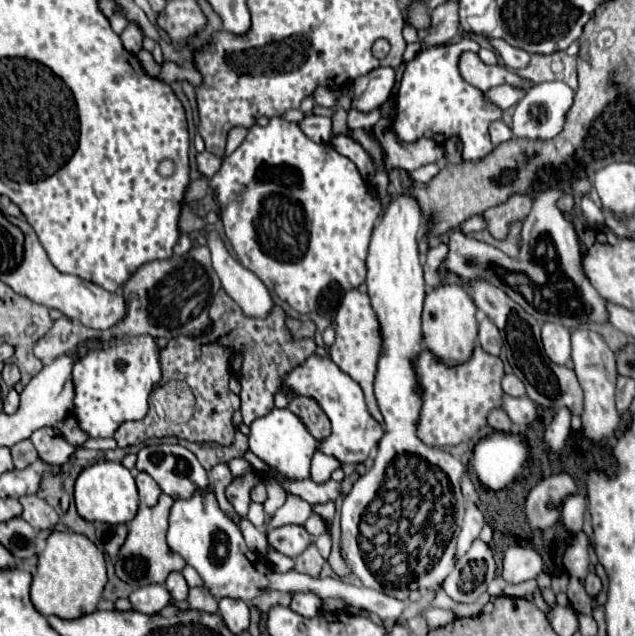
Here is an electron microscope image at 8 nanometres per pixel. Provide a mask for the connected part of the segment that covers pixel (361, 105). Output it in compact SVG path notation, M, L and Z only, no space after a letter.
M377 67L367 75L355 79L355 95L353 107L359 111L373 111L381 107L395 85L395 71L393 67Z

